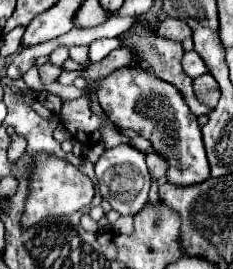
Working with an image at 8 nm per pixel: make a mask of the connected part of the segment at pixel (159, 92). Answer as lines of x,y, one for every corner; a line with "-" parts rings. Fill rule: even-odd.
133,66
117,68
109,76
101,78
97,98
117,128
135,130
151,142
151,150
169,164
165,174
167,182
175,182
177,186
193,186
211,176
197,116
189,110
183,94
173,84
157,78
151,70
139,70

